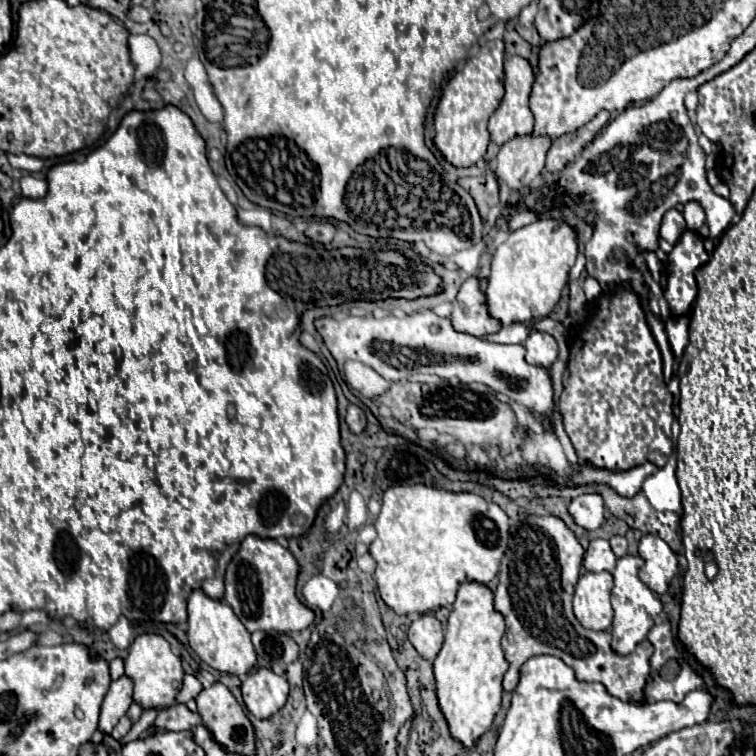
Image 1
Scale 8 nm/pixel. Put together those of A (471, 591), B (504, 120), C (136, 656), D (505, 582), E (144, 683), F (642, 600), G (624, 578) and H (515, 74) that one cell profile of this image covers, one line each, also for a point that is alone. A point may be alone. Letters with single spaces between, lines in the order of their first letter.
A
B H
C E
D
F G

